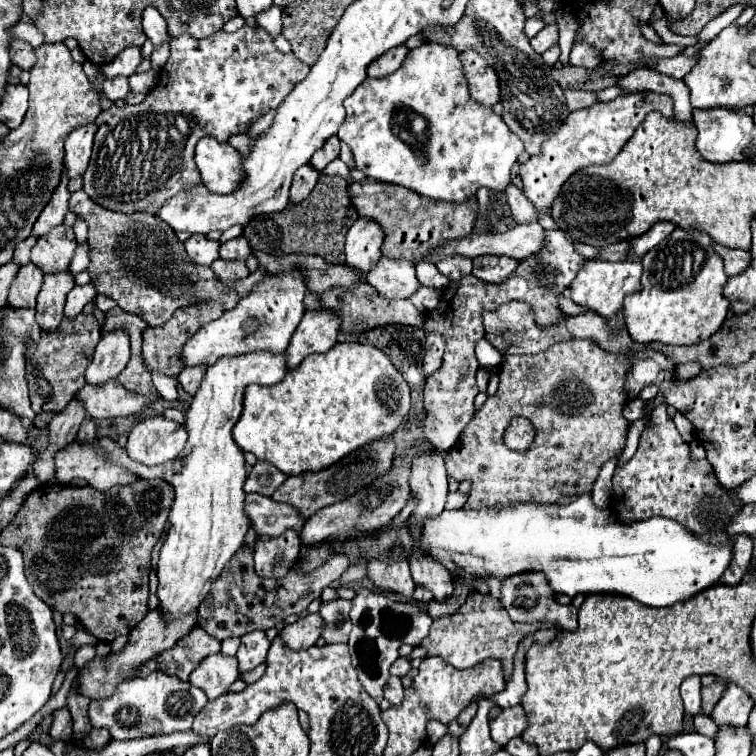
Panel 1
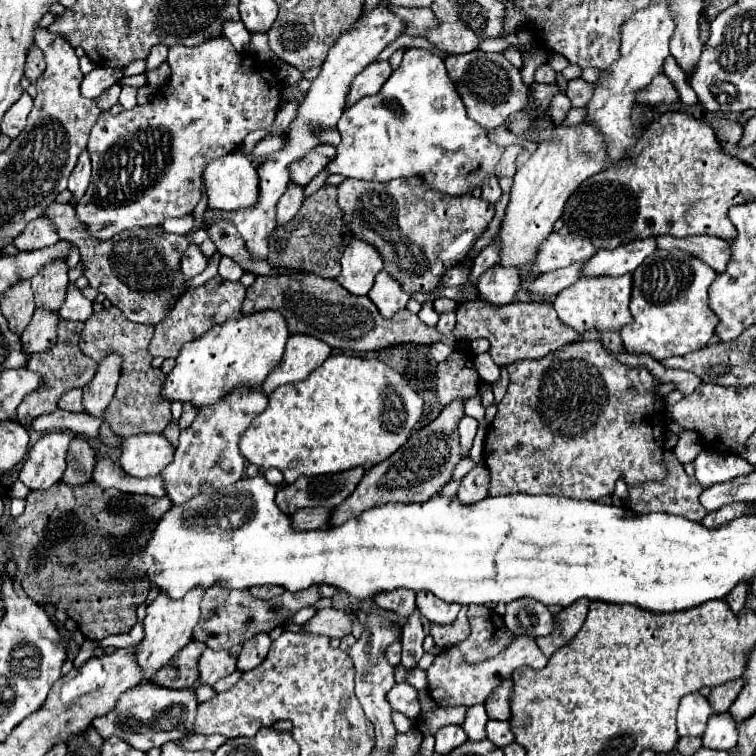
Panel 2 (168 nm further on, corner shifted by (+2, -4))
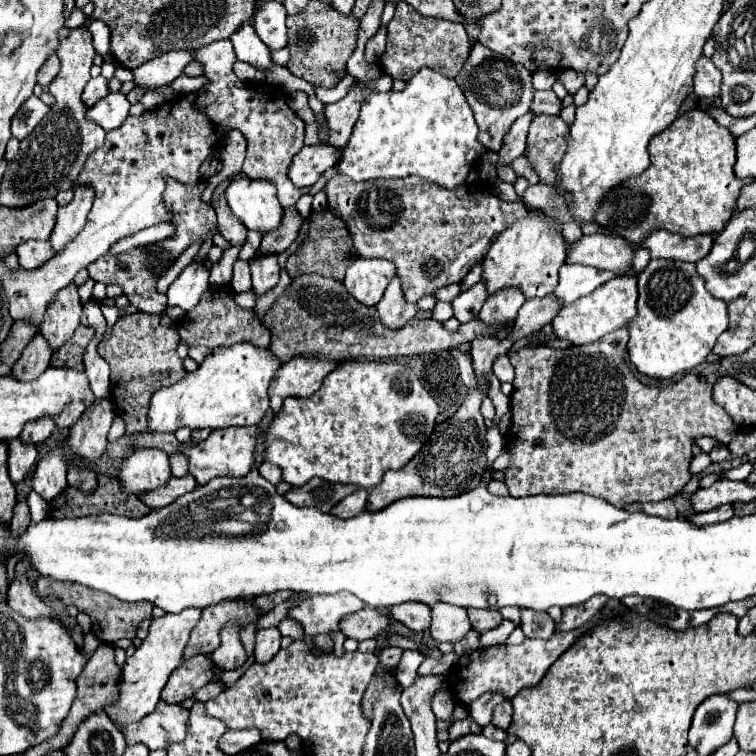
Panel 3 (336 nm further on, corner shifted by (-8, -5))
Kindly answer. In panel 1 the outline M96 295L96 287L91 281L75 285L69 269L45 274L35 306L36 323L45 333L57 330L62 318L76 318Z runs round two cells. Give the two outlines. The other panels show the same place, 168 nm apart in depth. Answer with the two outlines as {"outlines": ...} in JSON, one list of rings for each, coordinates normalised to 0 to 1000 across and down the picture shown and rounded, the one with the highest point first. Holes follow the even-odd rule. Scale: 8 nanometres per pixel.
{"outlines":[[[[91,356],[58,364],[46,405],[48,427],[54,438],[65,440],[78,434],[89,389],[98,377],[98,364]]],[[[119,374],[112,377],[98,377],[98,381],[89,389],[83,406],[83,421],[101,421],[108,414],[111,405],[123,397],[128,390],[127,380]]]]}

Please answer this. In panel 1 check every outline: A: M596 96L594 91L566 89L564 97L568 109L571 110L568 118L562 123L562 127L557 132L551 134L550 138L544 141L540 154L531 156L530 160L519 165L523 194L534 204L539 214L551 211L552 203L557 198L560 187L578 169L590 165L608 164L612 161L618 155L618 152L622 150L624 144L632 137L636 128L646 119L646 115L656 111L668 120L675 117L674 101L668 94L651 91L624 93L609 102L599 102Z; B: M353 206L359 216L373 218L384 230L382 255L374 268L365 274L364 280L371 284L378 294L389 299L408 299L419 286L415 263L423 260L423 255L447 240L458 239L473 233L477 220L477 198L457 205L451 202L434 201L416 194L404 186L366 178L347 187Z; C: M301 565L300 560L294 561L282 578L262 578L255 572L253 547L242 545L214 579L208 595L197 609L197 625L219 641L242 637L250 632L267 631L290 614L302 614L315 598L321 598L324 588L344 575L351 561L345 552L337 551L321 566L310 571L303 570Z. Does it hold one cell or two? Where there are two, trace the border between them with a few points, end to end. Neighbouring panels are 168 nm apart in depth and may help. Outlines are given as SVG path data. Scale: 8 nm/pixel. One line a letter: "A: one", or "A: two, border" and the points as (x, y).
A: two, border (598, 102), (584, 107), (571, 111)
B: two, border (383, 256), (402, 257), (414, 263)
C: one

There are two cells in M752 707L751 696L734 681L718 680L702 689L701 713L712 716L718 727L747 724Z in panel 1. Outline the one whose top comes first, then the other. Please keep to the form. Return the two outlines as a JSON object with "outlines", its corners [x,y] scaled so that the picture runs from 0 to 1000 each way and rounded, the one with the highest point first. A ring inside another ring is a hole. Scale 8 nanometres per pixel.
{"outlines":[[[[950,899],[940,905],[940,907],[930,909],[927,917],[927,943],[939,946],[947,930],[951,929],[959,903],[955,899]]],[[[959,901],[956,918],[938,947],[947,959],[979,960],[988,958],[997,927],[981,907],[971,901]]]]}

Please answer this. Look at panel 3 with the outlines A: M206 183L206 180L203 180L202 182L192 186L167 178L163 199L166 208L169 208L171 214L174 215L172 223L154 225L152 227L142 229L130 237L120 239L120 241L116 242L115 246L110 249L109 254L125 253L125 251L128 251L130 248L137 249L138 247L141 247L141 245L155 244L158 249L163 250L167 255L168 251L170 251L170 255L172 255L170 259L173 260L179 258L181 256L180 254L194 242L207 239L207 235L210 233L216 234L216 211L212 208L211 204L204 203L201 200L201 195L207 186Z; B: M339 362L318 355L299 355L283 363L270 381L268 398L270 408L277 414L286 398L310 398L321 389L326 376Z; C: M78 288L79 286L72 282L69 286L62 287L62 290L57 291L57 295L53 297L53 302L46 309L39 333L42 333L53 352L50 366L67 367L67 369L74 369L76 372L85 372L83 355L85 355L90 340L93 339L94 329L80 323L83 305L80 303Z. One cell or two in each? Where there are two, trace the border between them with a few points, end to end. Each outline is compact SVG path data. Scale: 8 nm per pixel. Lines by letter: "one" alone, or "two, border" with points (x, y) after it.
A: two, border (171, 223), (174, 227), (173, 233), (157, 246)
B: one
C: two, border (81, 324), (58, 348), (52, 351)

